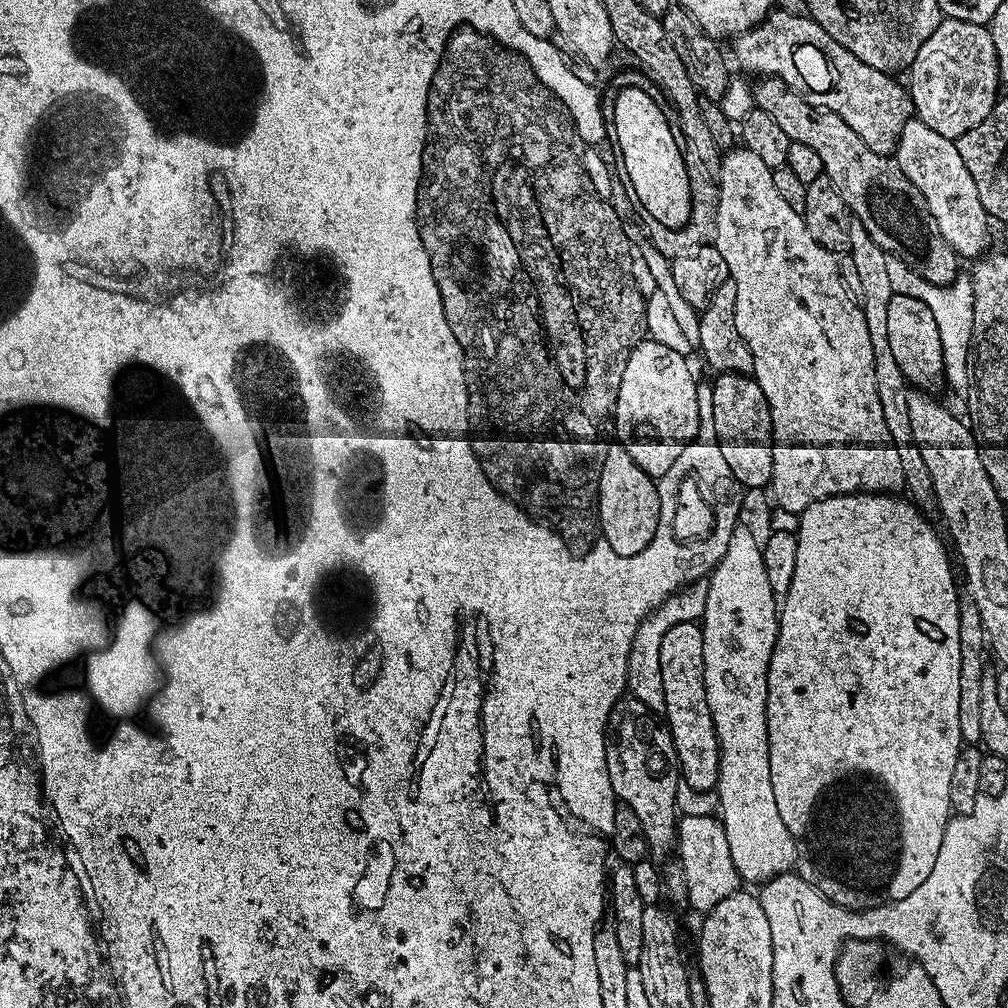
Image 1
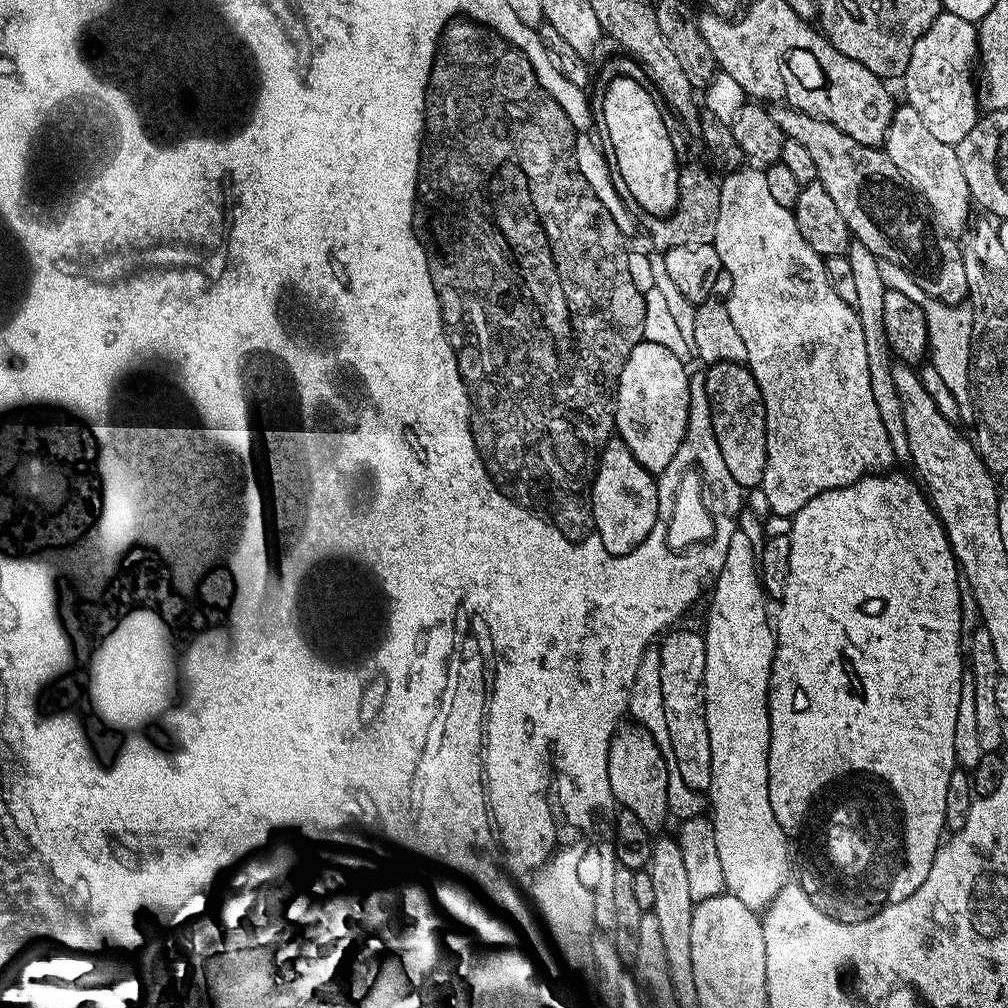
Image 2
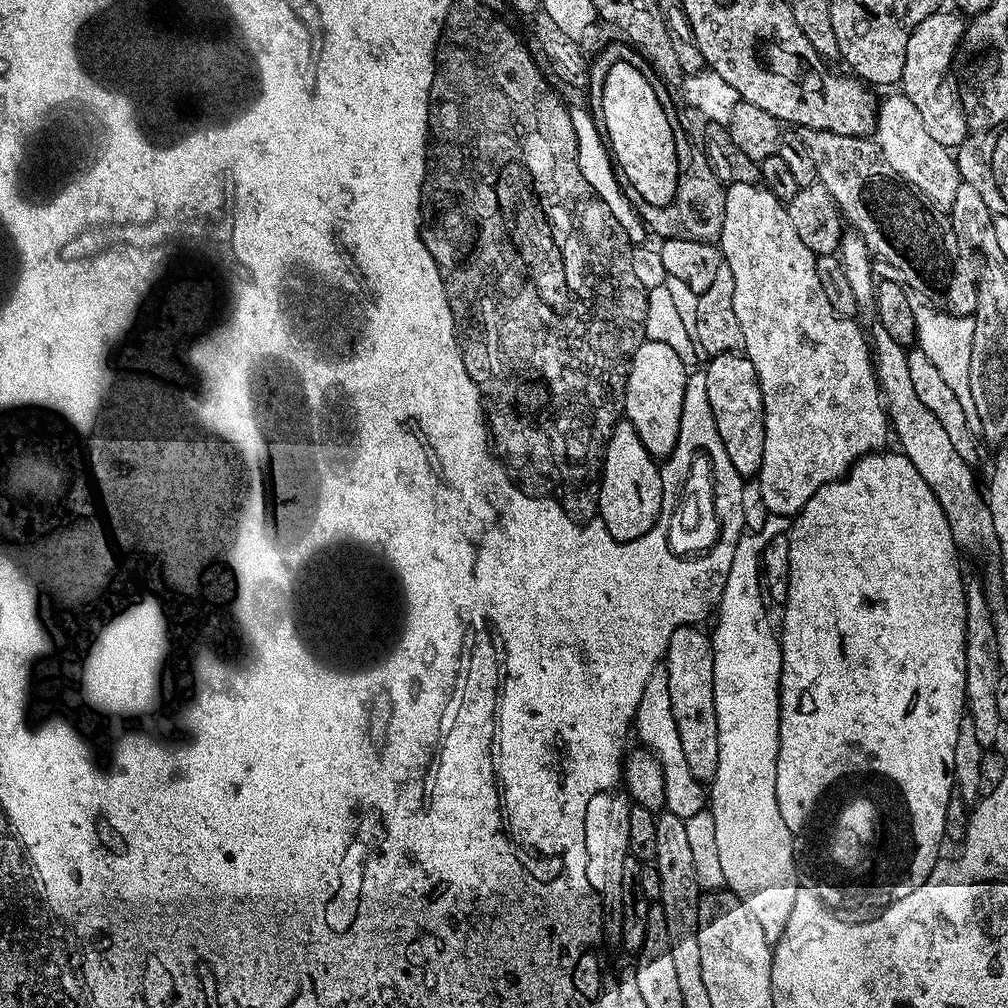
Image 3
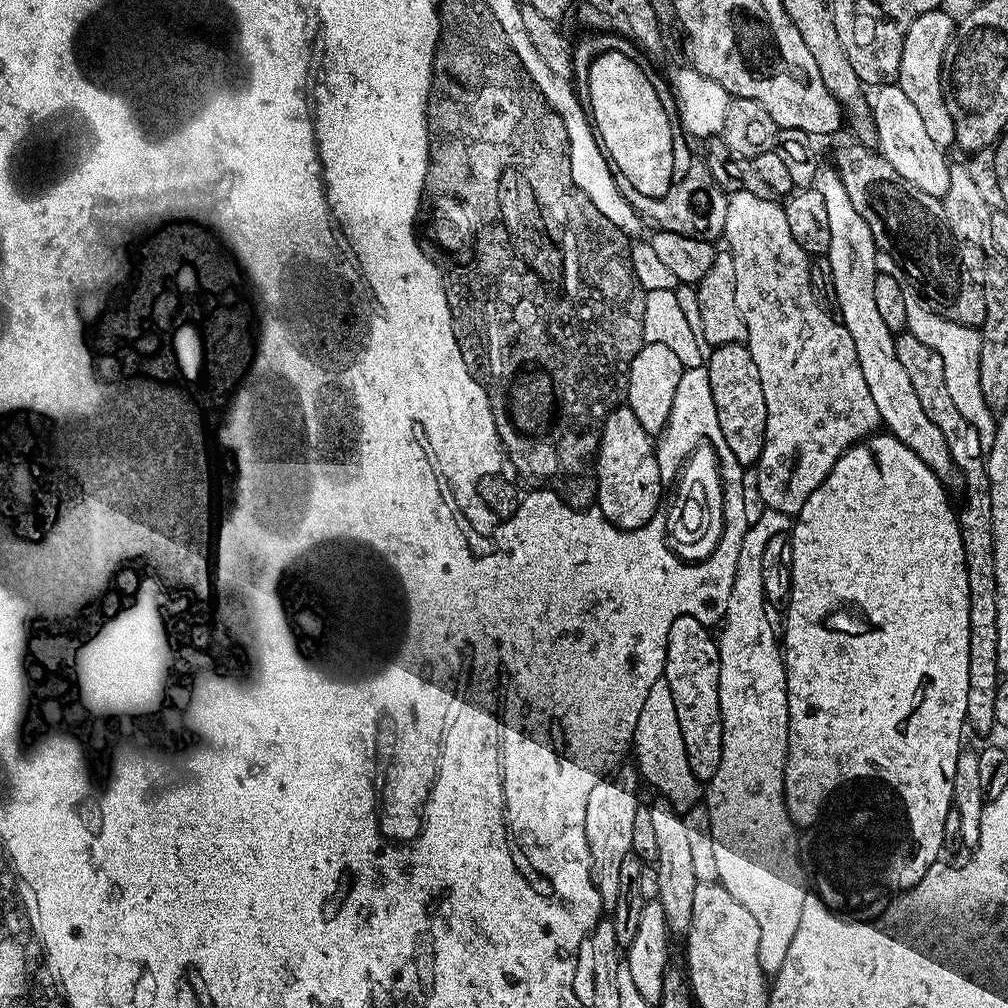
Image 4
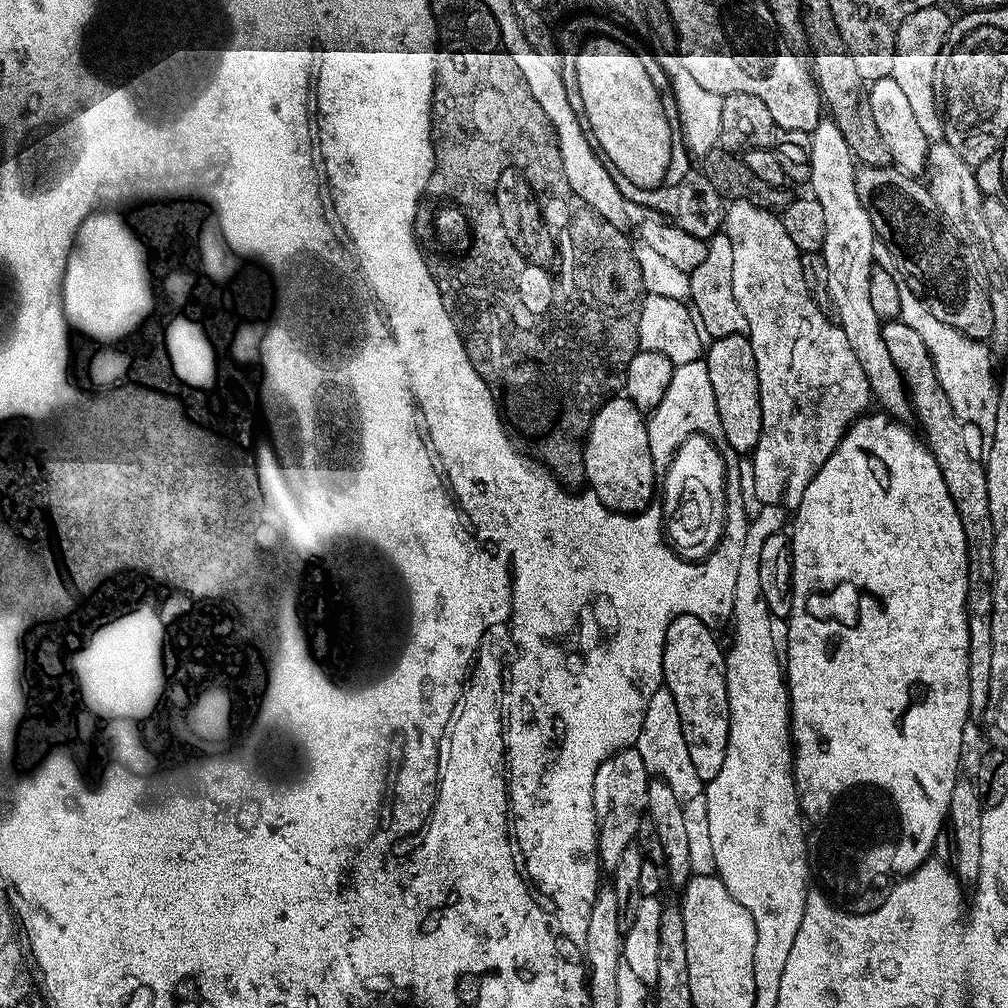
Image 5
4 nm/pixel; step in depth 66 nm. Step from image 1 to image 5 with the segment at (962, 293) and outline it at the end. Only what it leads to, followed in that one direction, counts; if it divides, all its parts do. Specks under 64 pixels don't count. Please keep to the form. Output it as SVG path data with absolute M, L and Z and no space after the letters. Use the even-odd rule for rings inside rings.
M878 242L874 246L873 261L878 262L879 267L890 270L890 278L900 285L902 294L902 310L899 319L910 326L922 337L922 342L930 350L930 358L934 362L934 370L938 374L938 382L942 382L942 390L946 390L946 398L950 398L950 406L954 406L954 414L974 426L986 438L994 434L994 418L998 418L998 387L997 373L992 373L993 349L985 341L971 340L966 334L954 330L954 326L946 326L946 322L938 322L934 314L928 308L927 303L921 300L914 291L908 276L898 270L898 262L890 254L887 244Z

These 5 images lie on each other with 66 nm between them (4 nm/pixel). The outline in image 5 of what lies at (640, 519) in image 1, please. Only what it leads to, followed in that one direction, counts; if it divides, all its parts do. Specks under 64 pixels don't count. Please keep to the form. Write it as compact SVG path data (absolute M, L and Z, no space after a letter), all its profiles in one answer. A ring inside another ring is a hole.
M624 394L611 396L592 416L592 425L584 441L584 480L608 508L616 512L635 514L649 507L652 495L658 492L658 469L650 454L650 438L645 413Z

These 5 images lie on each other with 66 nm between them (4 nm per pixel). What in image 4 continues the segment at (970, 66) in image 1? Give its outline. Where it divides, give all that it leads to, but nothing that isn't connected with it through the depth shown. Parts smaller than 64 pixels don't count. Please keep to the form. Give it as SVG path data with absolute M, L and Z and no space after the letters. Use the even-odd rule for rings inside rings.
M945 10L927 12L918 18L906 30L906 38L902 46L902 66L898 77L898 85L906 97L914 102L915 109L926 126L927 135L937 143L940 149L948 150L956 144L956 123L952 117L952 109L946 99L946 88L940 85L940 75L946 72L946 57L954 39L957 21Z

